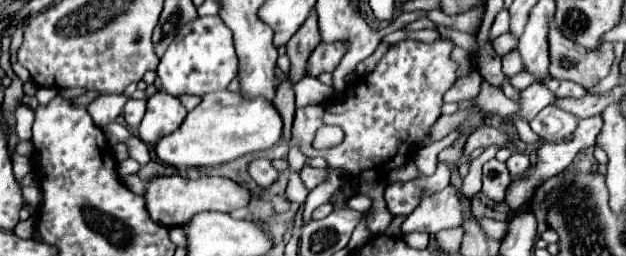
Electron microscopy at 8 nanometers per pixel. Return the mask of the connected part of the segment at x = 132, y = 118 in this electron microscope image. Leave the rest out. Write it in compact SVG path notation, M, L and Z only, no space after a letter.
M131 98L131 100L125 104L125 108L123 108L125 124L133 130L133 134L137 132L137 126L139 126L143 114L145 114L145 100L133 100L133 98Z

